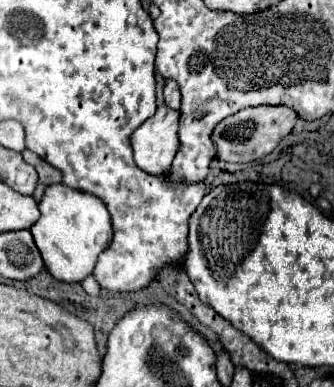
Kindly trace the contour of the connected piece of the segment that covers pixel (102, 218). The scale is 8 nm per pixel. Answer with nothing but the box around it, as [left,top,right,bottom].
[30,184,112,282]

